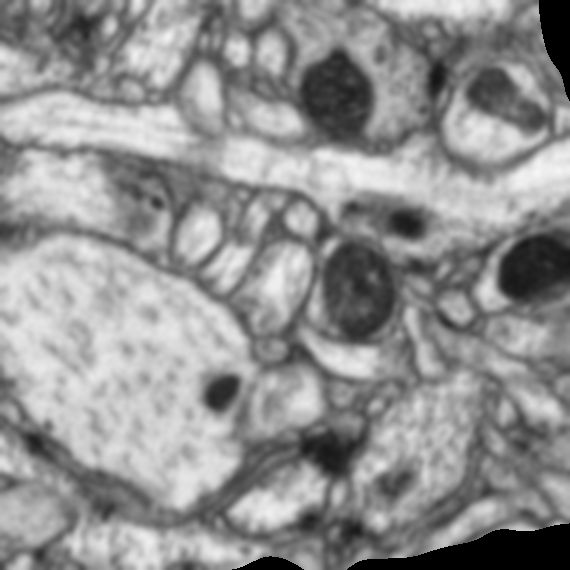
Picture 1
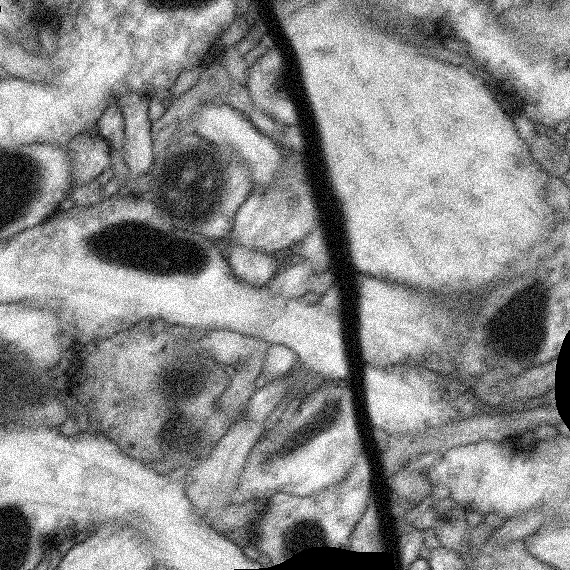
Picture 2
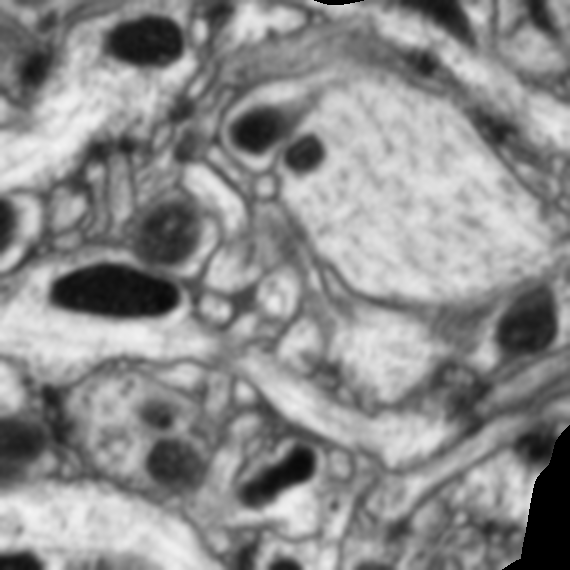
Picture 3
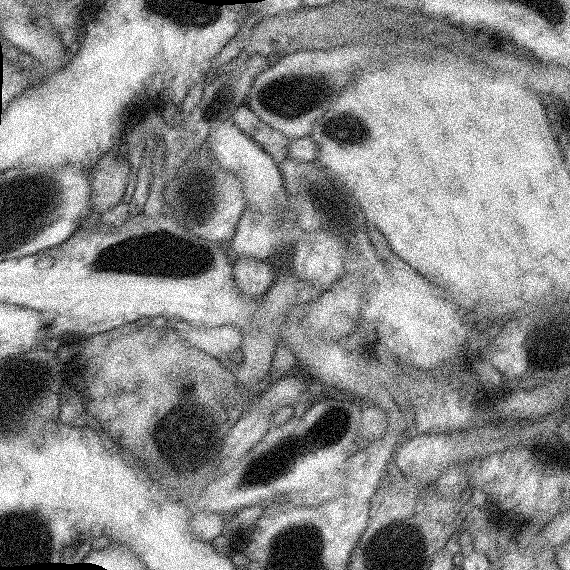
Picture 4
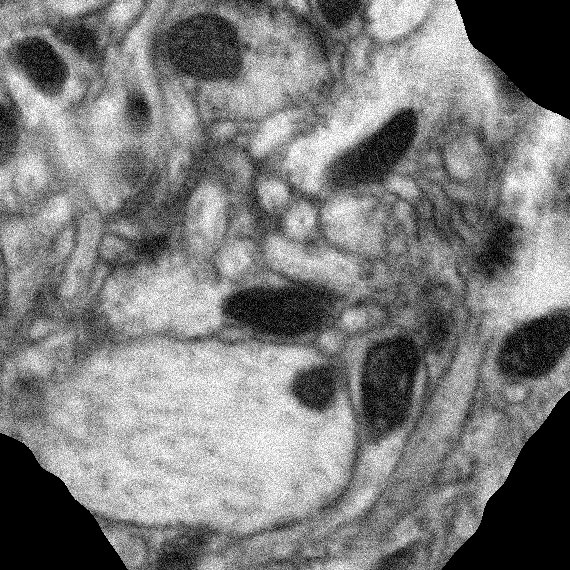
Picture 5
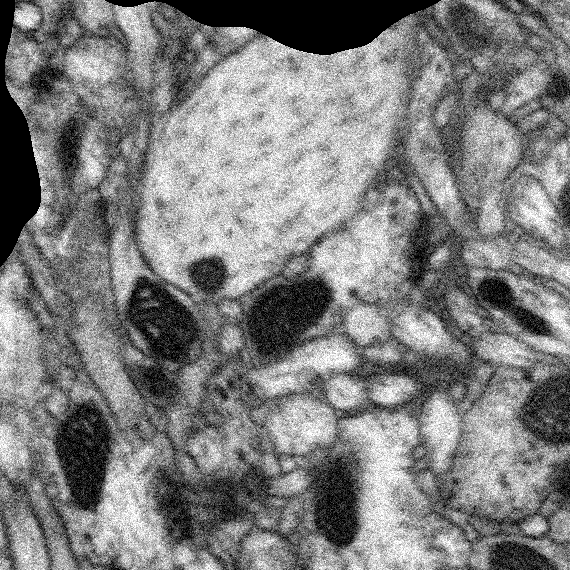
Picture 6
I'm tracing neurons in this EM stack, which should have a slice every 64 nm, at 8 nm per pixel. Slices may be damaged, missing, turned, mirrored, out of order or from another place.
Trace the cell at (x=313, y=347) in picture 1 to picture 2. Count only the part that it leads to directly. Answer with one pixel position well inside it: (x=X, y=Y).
(x=220, y=125)

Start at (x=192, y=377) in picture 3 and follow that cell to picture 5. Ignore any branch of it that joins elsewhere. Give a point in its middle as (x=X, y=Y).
(x=269, y=134)

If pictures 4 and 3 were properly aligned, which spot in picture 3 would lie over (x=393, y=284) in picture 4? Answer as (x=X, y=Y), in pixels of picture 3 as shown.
(x=350, y=323)

